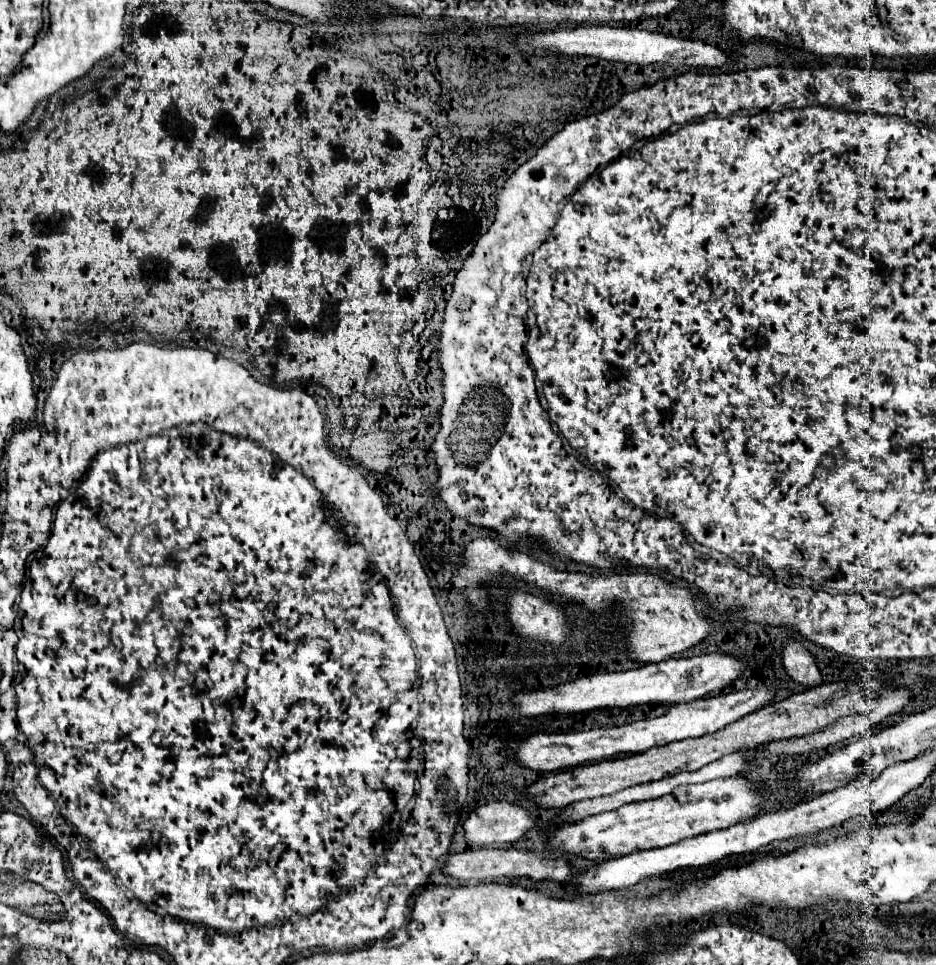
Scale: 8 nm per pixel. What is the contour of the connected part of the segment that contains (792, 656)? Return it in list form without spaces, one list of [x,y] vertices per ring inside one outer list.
[[[789,638],[783,646],[783,666],[793,680],[805,686],[821,684],[821,674],[815,666],[813,654],[795,638]]]

